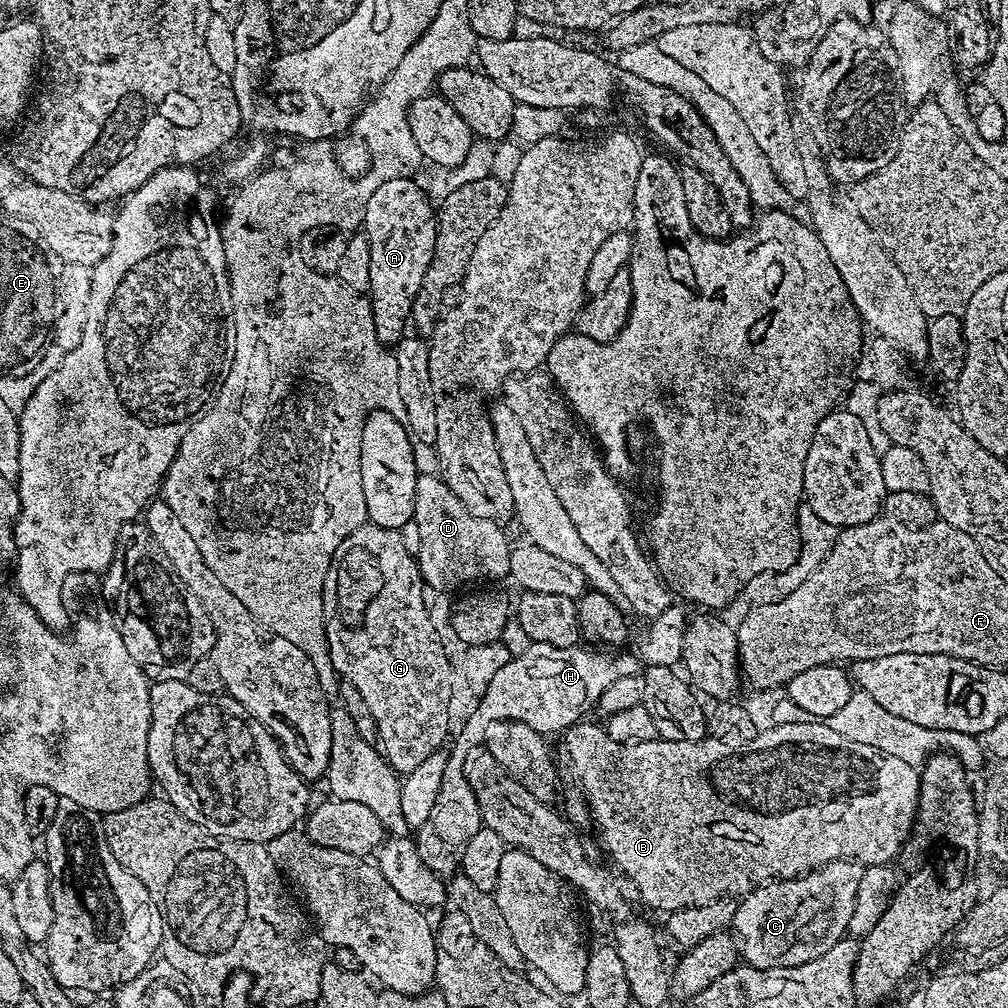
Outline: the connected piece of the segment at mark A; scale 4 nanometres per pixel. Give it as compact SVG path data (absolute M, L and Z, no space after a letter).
M399 176L382 182L366 202L362 235L370 242L370 282L367 297L372 301L374 334L385 346L395 346L406 336L414 294L422 287L422 274L434 258L436 208L416 185L415 179Z

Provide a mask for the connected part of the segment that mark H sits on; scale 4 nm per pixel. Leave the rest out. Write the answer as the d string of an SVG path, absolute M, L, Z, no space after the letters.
M529 643L527 650L513 656L494 678L490 686L479 693L480 705L472 712L472 717L464 724L460 736L470 747L479 749L484 740L484 731L491 724L497 726L505 722L525 724L530 730L541 734L563 733L573 724L581 723L587 712L595 709L602 690L610 682L618 682L620 676L633 675L637 670L632 656L612 657L608 652L591 652L585 646L559 648L549 644Z

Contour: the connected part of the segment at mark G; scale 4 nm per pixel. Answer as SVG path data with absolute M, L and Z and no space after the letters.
M366 523L354 534L350 534L334 550L334 558L330 562L328 572L324 575L324 629L326 642L330 650L330 662L334 666L337 677L346 678L366 698L366 706L370 706L370 714L374 714L374 722L378 726L378 747L392 771L397 774L413 772L421 762L426 762L430 754L441 751L445 746L444 739L448 736L448 715L452 712L452 660L444 649L444 640L428 613L428 604L424 601L426 585L420 575L420 568L413 553L408 553L408 544L404 541L405 533L394 528L383 528L374 523Z

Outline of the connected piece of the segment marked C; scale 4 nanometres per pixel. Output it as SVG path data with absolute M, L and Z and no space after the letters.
M838 860L813 869L795 880L772 881L748 892L736 904L730 925L739 942L741 959L749 967L756 969L784 969L786 966L805 965L826 954L847 935L854 910L854 898L857 897L858 883L862 876L863 867L857 862Z

